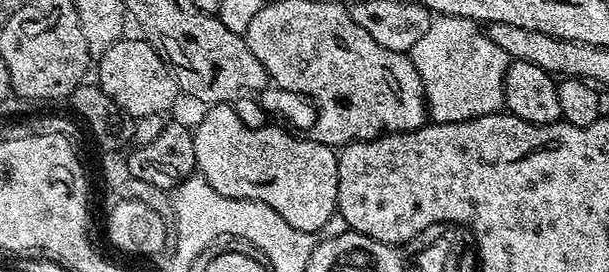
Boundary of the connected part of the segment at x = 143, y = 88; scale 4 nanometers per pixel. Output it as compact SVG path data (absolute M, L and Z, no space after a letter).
M123 37L121 42L112 44L112 48L108 48L108 52L97 59L96 84L105 94L112 96L112 100L116 100L116 104L120 104L120 108L124 108L124 112L133 119L166 114L169 106L180 98L178 81L155 47L141 37L130 37Z

